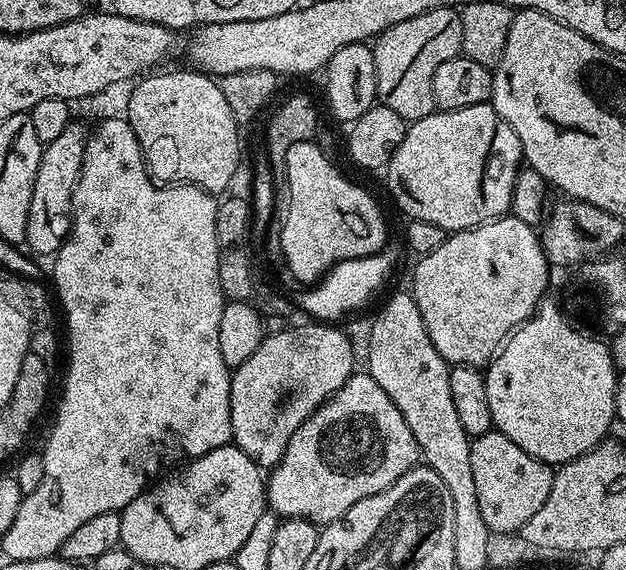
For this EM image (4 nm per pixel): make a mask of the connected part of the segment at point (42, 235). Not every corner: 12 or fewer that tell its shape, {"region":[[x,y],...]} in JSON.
{"region":[[86,130],[44,146],[24,242],[55,255],[72,231]]}

